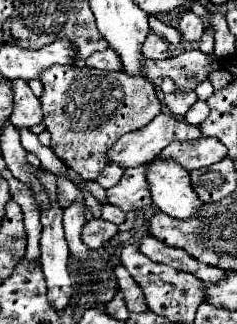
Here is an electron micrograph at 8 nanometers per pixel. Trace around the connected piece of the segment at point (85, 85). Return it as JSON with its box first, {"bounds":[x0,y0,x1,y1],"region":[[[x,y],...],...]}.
{"bounds":[41,65,161,181],"region":[[[53,65],[41,73],[43,83],[43,111],[45,111],[45,127],[51,133],[51,149],[53,153],[73,169],[81,179],[95,181],[97,175],[103,171],[105,151],[125,133],[145,127],[153,117],[161,113],[161,103],[155,95],[153,83],[145,77],[131,77],[125,71],[97,71],[85,65]]]}

